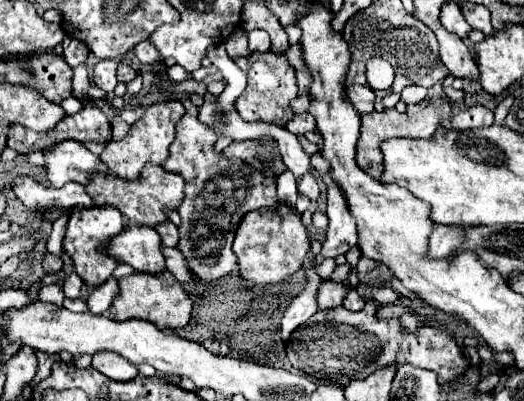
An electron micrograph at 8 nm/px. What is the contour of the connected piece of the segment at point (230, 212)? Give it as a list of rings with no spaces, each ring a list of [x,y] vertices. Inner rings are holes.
[[[184,98],[182,104],[185,116],[177,124],[177,138],[169,148],[171,154],[163,168],[185,180],[185,198],[181,208],[177,208],[181,216],[177,248],[185,260],[189,260],[189,268],[193,268],[193,276],[197,276],[195,282],[207,284],[237,270],[237,258],[231,250],[235,230],[247,212],[277,204],[277,178],[269,180],[269,176],[261,176],[261,172],[249,168],[243,160],[229,160],[217,154],[213,150],[217,136],[207,124],[199,122],[199,108],[193,106],[189,98]]]

